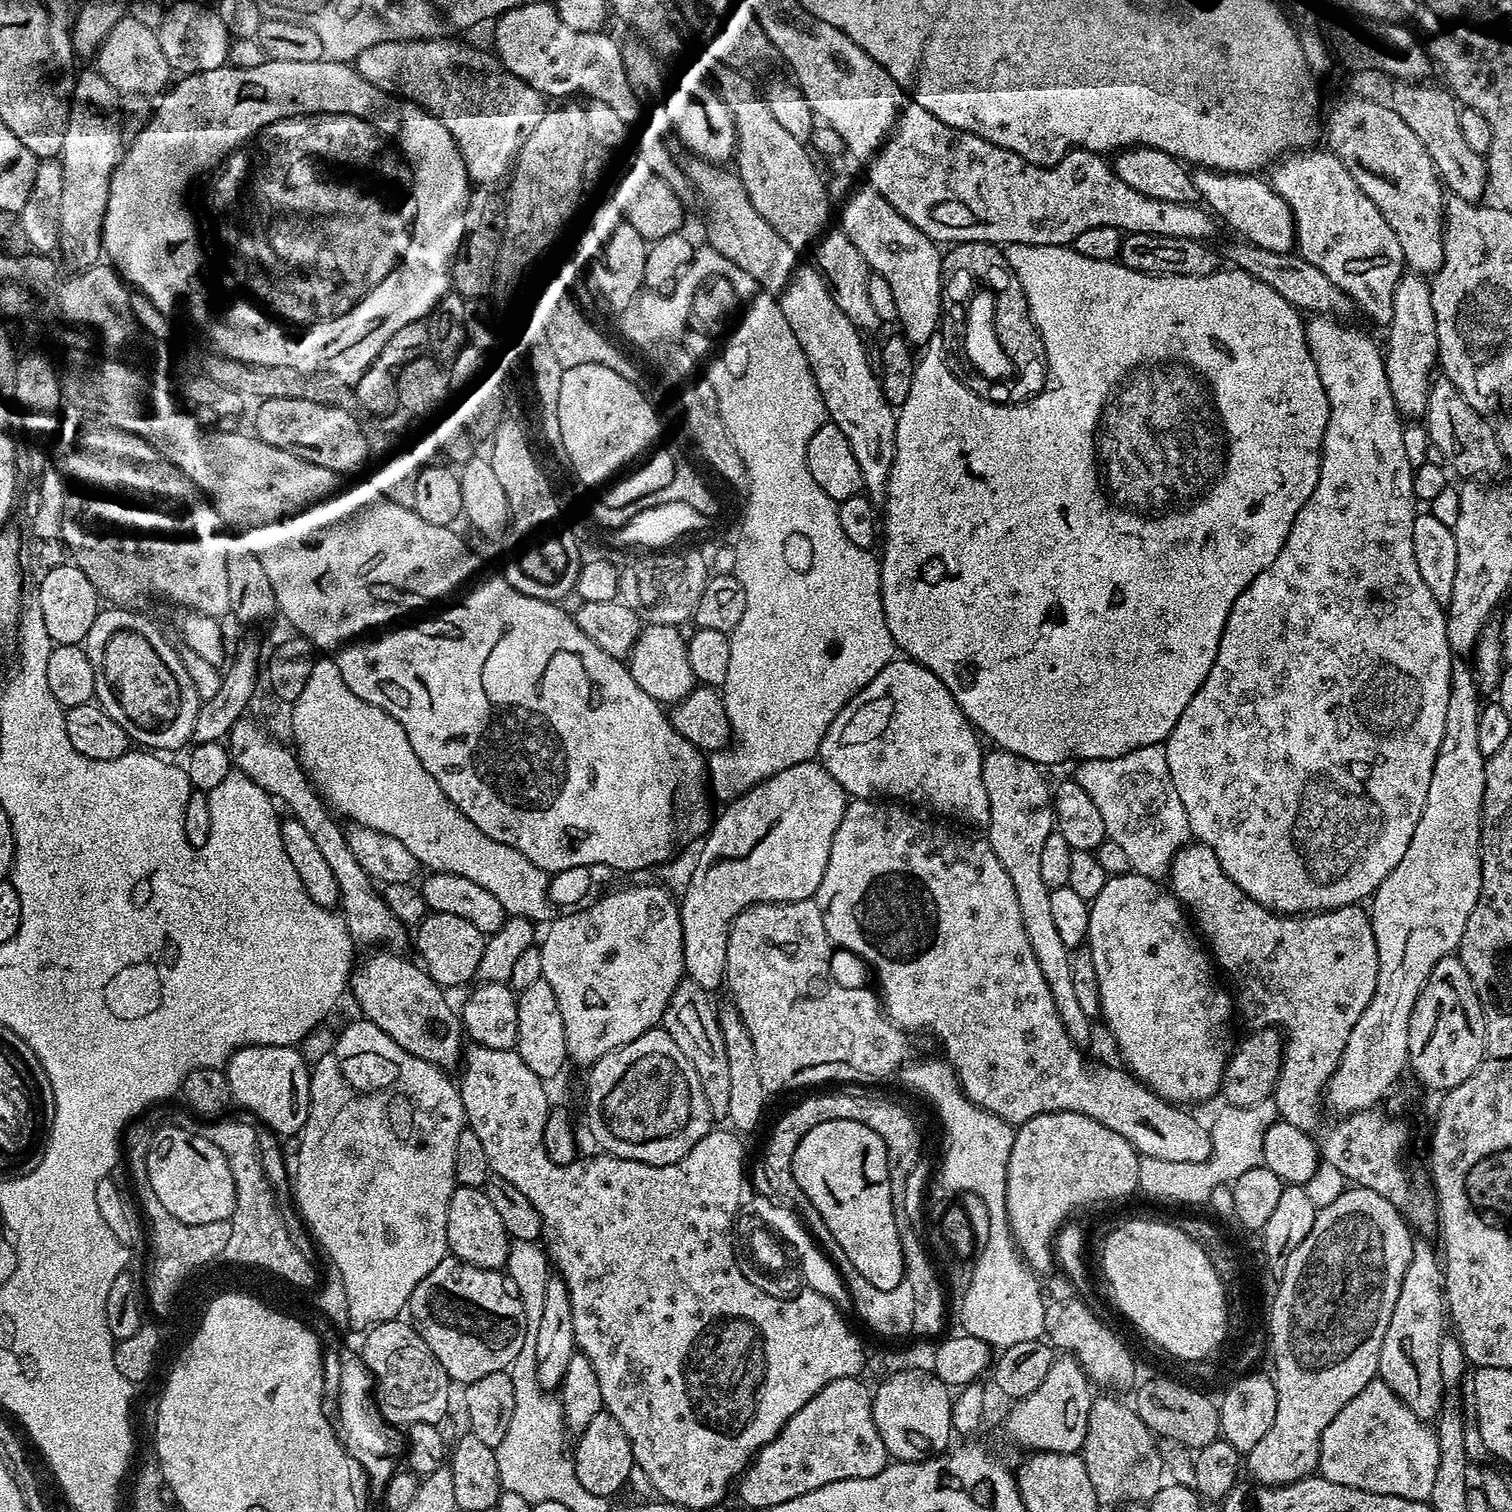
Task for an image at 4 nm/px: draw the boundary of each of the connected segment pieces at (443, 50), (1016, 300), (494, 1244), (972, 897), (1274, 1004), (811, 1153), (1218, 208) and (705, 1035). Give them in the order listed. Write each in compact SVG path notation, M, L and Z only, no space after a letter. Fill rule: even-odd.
M444 39L377 42L356 56L356 73L366 78L370 86L406 100L409 104L425 108L430 115L437 116L442 126L450 130L462 154L469 181L480 186L500 186L496 185L500 183L503 185L516 167L516 159L522 146L526 146L526 138L534 134L538 122L542 122L546 115L546 97L534 90L534 86L522 82L522 78L510 74L510 70L506 70L491 51L483 52L482 49L475 48L472 44L463 44L460 40Z
M1007 266L1001 270L999 277L1002 280L997 279L990 286L990 291L996 296L994 330L998 334L998 342L1002 342L1002 350L1006 350L1013 369L1018 373L1011 381L1012 389L1009 390L1007 399L1011 403L1022 404L1045 391L1050 380L1048 355L1040 332L1036 328L1036 320L1032 317L1032 307L1026 298L1026 290L1022 290L1022 282L1018 282L1015 272L1009 270Z
M461 1188L452 1192L450 1206L446 1210L446 1238L448 1251L456 1259L479 1268L503 1269L508 1262L510 1237L502 1218L494 1211L490 1198L483 1188Z
M855 798L849 799L846 806L846 814L842 814L842 823L838 826L838 831L834 834L834 842L830 842L830 862L826 862L826 874L822 874L822 882L818 886L816 895L814 897L817 906L822 910L822 922L826 926L826 934L829 940L837 949L845 948L848 952L853 952L856 956L861 956L870 967L876 971L876 976L880 979L880 988L878 987L879 995L882 997L882 1003L885 1012L891 1020L905 1030L911 1030L911 1028L929 1028L930 1031L936 1032L936 1036L940 1039L940 1044L944 1047L943 1055L946 1060L952 1064L956 1071L957 1078L960 1080L960 1084L964 1090L965 1095L969 1097L978 1107L984 1108L986 1111L993 1112L998 1118L1004 1119L1006 1123L1019 1126L1024 1124L1030 1118L1034 1118L1038 1114L1046 1114L1047 1112L1073 1112L1074 1114L1086 1114L1090 1118L1094 1118L1094 1122L1102 1122L1102 1126L1106 1126L1110 1130L1114 1130L1114 1134L1122 1134L1122 1138L1126 1138L1126 1142L1130 1142L1130 1146L1134 1146L1136 1151L1140 1153L1141 1157L1149 1156L1150 1158L1162 1158L1162 1162L1206 1162L1212 1159L1212 1137L1213 1133L1208 1132L1191 1116L1191 1111L1185 1110L1183 1107L1177 1106L1167 1100L1163 1100L1162 1097L1157 1096L1140 1083L1131 1072L1120 1068L1107 1068L1104 1064L1087 1064L1084 1061L1085 1053L1081 1049L1077 1048L1072 1040L1066 1034L1066 1030L1062 1026L1062 1022L1058 1018L1056 1013L1056 1007L1054 1006L1054 998L1050 994L1050 986L1046 986L1046 978L1042 976L1042 969L1038 966L1038 962L1034 958L1034 950L1030 950L1030 938L1026 938L1026 930L1022 926L1022 913L1018 911L1018 898L1014 894L1014 882L1010 882L1010 874L1006 874L1005 868L1002 867L1002 862L998 862L998 854L994 854L994 850L988 844L987 839L983 835L980 836L967 836L964 832L955 832L952 828L943 828L940 823L935 819L923 820L915 811L909 810L907 807L901 806L896 802L881 802L879 799L874 800L857 800Z
M1199 842L1187 843L1173 858L1171 878L1172 895L1194 921L1219 971L1232 976L1232 984L1236 987L1234 1004L1239 1015L1241 1012L1244 1016L1261 1016L1263 1023L1268 1026L1284 1024L1284 1061L1274 1099L1279 1119L1292 1116L1292 1096L1300 1096L1300 1084L1292 1084L1292 1080L1320 1080L1320 1072L1328 1072L1328 1056L1336 1056L1336 1048L1346 1046L1346 1038L1350 1038L1354 1022L1358 1022L1362 1010L1366 1010L1370 998L1374 996L1374 986L1378 980L1378 948L1374 942L1371 915L1365 909L1363 912L1360 904L1311 914L1274 912L1251 900L1228 877L1226 870L1218 866L1214 850Z
M831 1120L818 1122L798 1142L798 1150L794 1150L792 1159L794 1182L810 1198L814 1210L826 1222L826 1230L838 1241L838 1246L846 1250L846 1258L854 1262L858 1274L870 1282L878 1290L894 1290L894 1286L905 1283L904 1255L902 1242L898 1234L898 1226L894 1222L894 1214L898 1211L892 1195L892 1179L888 1169L888 1147L886 1142L870 1126L853 1120Z
M1202 168L1192 172L1192 181L1200 200L1221 225L1229 224L1241 241L1248 241L1274 254L1284 254L1296 248L1296 223L1290 206L1275 192L1267 179L1256 174L1214 172Z
M681 980L666 1006L662 1027L674 1038L678 1050L690 1058L690 1066L694 1066L698 1082L702 1082L702 1094L706 1094L710 1114L714 1118L724 1118L730 1110L730 1065L726 1063L726 1042L722 1042L718 1008L712 1005L712 999L698 982Z

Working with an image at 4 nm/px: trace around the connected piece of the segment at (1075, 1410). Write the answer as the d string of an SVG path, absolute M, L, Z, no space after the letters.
M1061 1355L1050 1366L1050 1374L1046 1374L1042 1386L1038 1386L1034 1394L1011 1405L1012 1409L1004 1420L1008 1436L1014 1443L1028 1448L1024 1450L1079 1453L1084 1446L1093 1399L1093 1385L1080 1368L1076 1357Z

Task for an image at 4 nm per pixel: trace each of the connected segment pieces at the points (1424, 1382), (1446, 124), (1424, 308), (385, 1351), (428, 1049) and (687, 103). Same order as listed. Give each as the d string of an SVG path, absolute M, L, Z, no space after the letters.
M1416 1242L1412 1245L1410 1266L1406 1266L1406 1276L1402 1278L1402 1288L1398 1290L1398 1302L1394 1302L1394 1314L1390 1318L1390 1326L1386 1326L1386 1338L1382 1338L1382 1354L1380 1355L1379 1379L1383 1380L1394 1394L1412 1411L1419 1420L1435 1421L1440 1415L1440 1407L1444 1401L1442 1386L1442 1369L1438 1366L1438 1346L1446 1330L1446 1301L1444 1299L1444 1274L1441 1261L1428 1242Z
M1400 82L1392 92L1390 106L1414 130L1418 142L1426 146L1426 154L1436 167L1436 173L1447 191L1453 196L1469 202L1480 202L1486 196L1488 188L1488 165L1485 157L1474 154L1470 146L1466 146L1466 138L1462 138L1461 109L1451 92L1441 87L1430 88L1422 82Z
M1406 272L1401 276L1394 290L1394 314L1386 332L1388 348L1386 344L1384 365L1392 397L1401 415L1412 416L1408 418L1423 417L1429 386L1439 361L1439 348L1431 285L1419 273Z
M397 1318L372 1325L363 1336L364 1345L358 1348L358 1355L372 1371L376 1404L384 1417L397 1426L414 1422L439 1425L448 1412L450 1381L415 1327L407 1319Z
M380 950L373 960L364 960L355 965L350 973L350 996L356 999L356 1004L360 1007L359 1015L363 1019L369 1020L374 1026L378 1026L402 1050L414 1054L414 1058L422 1058L434 1066L445 1070L452 1070L455 1064L459 1065L462 1060L462 1053L466 1048L466 1033L462 1027L461 1017L454 1009L448 1005L445 989L434 983L429 978L419 963L407 960L404 956L395 956L395 951Z
M684 72L676 80L676 85L667 93L672 108L676 111L676 124L680 136L685 140L685 147L698 156L713 162L728 162L737 155L738 139L736 119L731 109L720 97L719 91L708 84L696 72Z

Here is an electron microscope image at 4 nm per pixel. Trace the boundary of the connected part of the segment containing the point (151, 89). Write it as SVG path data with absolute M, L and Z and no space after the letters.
M130 14L122 17L118 26L106 34L99 52L94 57L94 68L114 86L121 97L147 96L156 98L169 87L174 73L166 62L166 54L162 54L162 46L156 37L156 29L138 22Z

